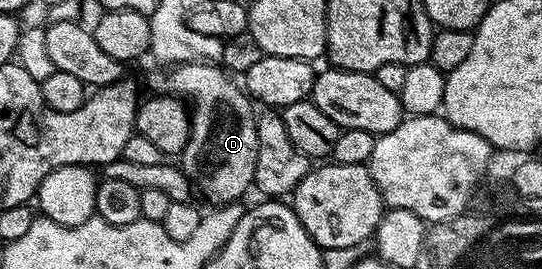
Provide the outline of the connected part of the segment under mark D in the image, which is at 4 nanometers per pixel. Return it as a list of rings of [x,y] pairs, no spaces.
[[[193,61],[192,63],[175,65],[173,67],[167,68],[165,71],[158,72],[162,73],[154,73],[150,77],[150,85],[152,88],[154,88],[151,90],[158,95],[169,95],[172,97],[188,99],[189,104],[192,106],[192,116],[190,119],[190,138],[186,140],[184,151],[180,154],[180,168],[184,171],[184,175],[190,182],[192,182],[195,190],[197,190],[199,194],[203,193],[203,195],[211,201],[211,206],[221,207],[231,203],[241,202],[243,200],[242,196],[244,196],[248,191],[251,192],[254,183],[254,176],[256,175],[256,143],[258,142],[258,123],[256,120],[256,112],[254,113],[255,106],[252,104],[251,98],[248,96],[245,88],[243,88],[239,82],[237,85],[237,83],[234,82],[237,80],[235,80],[231,74],[227,73],[226,70],[222,68],[221,64],[218,63]]]

